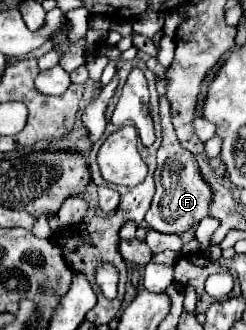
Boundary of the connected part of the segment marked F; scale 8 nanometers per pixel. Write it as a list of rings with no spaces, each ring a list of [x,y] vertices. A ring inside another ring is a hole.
[[[166,94],[160,98],[160,118],[162,118],[164,140],[162,146],[158,148],[158,168],[154,172],[156,194],[148,212],[164,212],[164,234],[182,236],[186,230],[192,230],[202,218],[208,216],[212,206],[212,188],[204,180],[194,154],[188,152],[176,138],[172,114],[170,114],[170,102]]]

